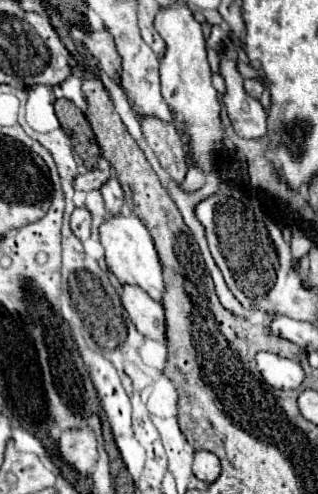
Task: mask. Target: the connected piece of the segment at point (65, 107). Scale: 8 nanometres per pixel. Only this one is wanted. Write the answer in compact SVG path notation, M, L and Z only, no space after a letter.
M58 99L54 103L54 107L56 107L56 115L58 115L62 129L72 139L72 145L74 145L76 153L82 157L84 165L88 169L96 169L98 159L100 159L100 147L96 143L96 137L90 129L90 123L84 117L84 113L68 99Z

